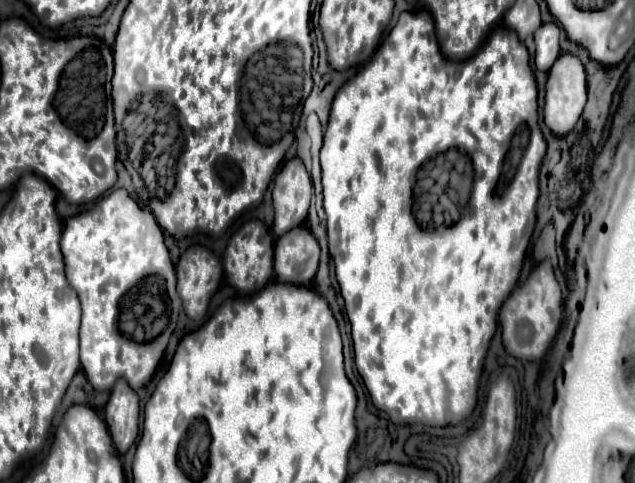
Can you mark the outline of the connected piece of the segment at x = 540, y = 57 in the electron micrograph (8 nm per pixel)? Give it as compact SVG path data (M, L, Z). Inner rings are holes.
M544 24L536 34L536 58L534 64L542 72L550 72L552 64L560 56L560 30L554 24Z

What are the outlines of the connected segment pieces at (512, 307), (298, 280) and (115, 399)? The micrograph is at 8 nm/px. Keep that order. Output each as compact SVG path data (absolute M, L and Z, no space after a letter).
M542 262L530 278L516 288L510 298L504 302L500 310L500 324L502 324L502 340L504 348L510 356L526 362L542 360L558 334L562 322L562 292L560 284L554 278L550 262Z
M306 226L284 234L274 248L276 280L292 286L310 286L318 270L320 246Z
M120 380L116 382L110 400L104 408L104 420L108 424L114 450L118 456L126 454L128 448L138 438L138 416L140 416L138 402L140 402L138 394L128 386L128 382Z

